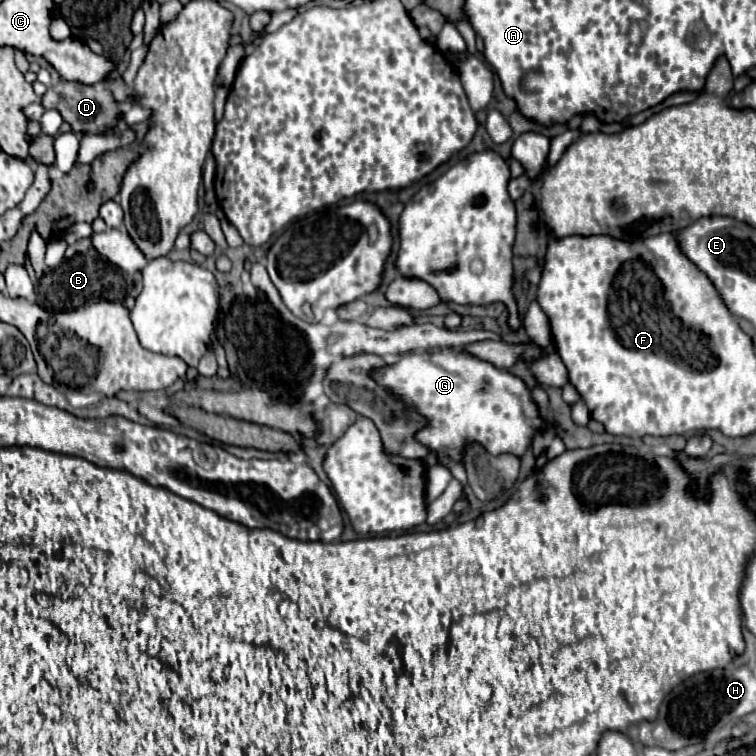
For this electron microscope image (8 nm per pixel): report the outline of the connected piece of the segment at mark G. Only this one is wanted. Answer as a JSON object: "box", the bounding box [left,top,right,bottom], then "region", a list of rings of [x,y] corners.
{"box":[374,347,542,461],"region":[[[450,347],[406,353],[398,363],[374,373],[374,379],[380,385],[388,387],[392,393],[398,393],[408,405],[412,405],[420,415],[428,419],[428,427],[420,429],[416,433],[416,439],[438,457],[450,455],[458,461],[458,445],[462,445],[462,441],[478,441],[480,445],[486,445],[490,453],[506,453],[506,449],[510,449],[510,453],[520,457],[528,449],[536,429],[540,429],[542,425],[542,421],[538,419],[536,403],[532,401],[532,395],[522,379],[510,375],[504,369],[494,369],[494,365],[486,365],[486,361],[470,357],[470,353],[462,353],[462,349]]]}

